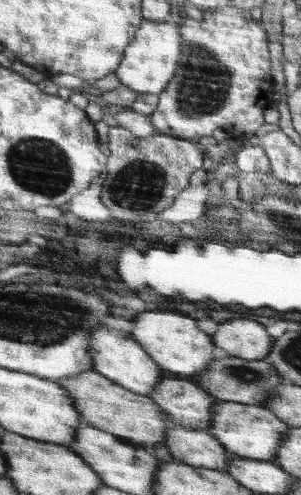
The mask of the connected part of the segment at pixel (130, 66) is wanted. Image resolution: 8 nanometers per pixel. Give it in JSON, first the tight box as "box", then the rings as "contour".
{"box":[117,18,182,94],"contour":[[[170,18],[164,22],[145,20],[136,39],[128,47],[126,57],[124,57],[117,75],[122,79],[122,84],[130,86],[136,91],[162,94],[175,77],[180,55],[182,55],[182,36],[180,36],[178,23],[170,21]]]}

